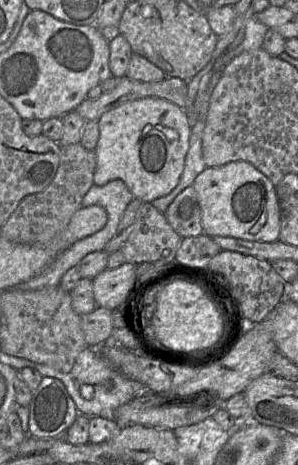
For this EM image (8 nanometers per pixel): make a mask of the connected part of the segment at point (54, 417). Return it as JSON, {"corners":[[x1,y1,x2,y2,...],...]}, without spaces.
{"corners":[[43,376,29,403,28,434,37,438,63,436,78,415,63,382]]}

